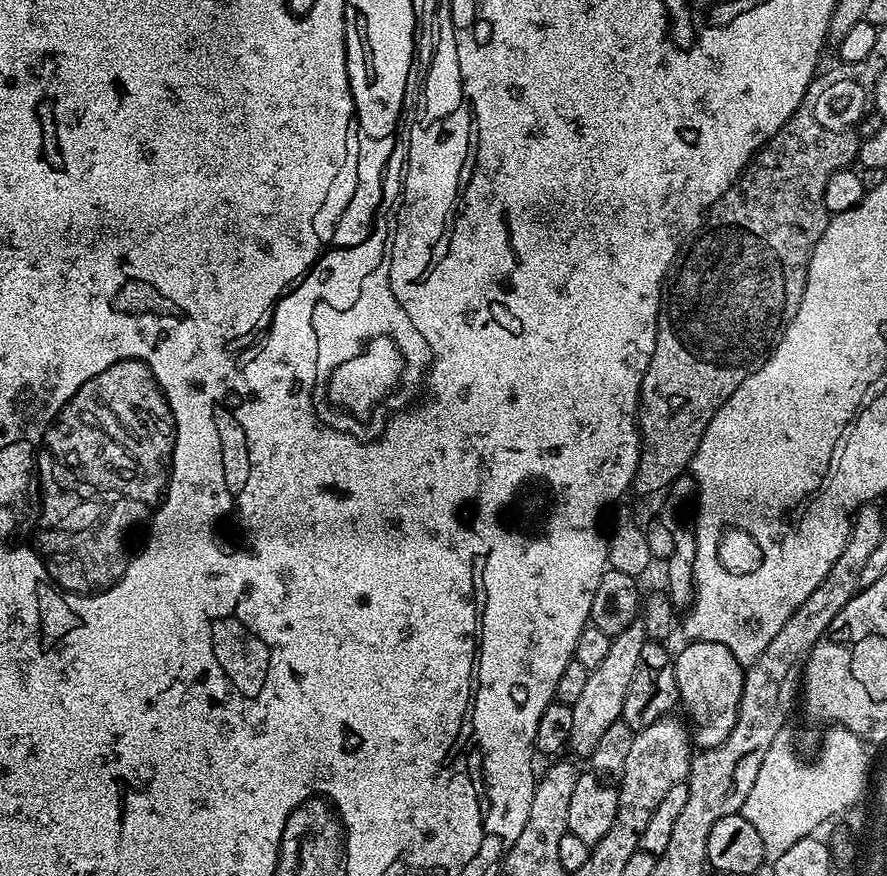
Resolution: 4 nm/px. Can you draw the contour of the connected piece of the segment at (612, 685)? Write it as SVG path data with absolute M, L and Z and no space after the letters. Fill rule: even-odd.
M637 622L626 626L626 630L622 630L622 634L612 637L606 659L597 668L589 671L586 687L582 689L578 702L571 704L574 719L570 729L568 748L574 755L584 756L584 758L591 757L594 746L598 746L598 741L601 740L605 730L615 720L623 717L626 690L630 686L630 682L634 682L634 674L640 665L642 646L645 642L643 623Z

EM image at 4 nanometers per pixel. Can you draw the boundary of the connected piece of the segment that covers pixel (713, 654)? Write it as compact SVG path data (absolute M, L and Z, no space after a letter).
M693 640L683 645L685 648L675 653L676 681L678 682L679 703L688 707L692 715L690 724L693 729L704 728L708 720L716 720L720 712L734 714L740 705L742 698L742 686L744 685L745 669L718 642L702 642Z

